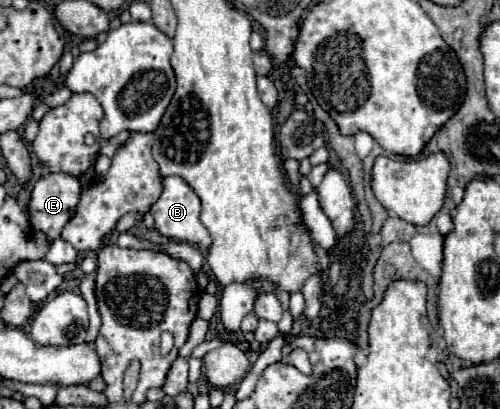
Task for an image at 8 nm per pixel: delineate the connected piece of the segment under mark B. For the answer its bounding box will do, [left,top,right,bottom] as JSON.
[150,175,210,251]

